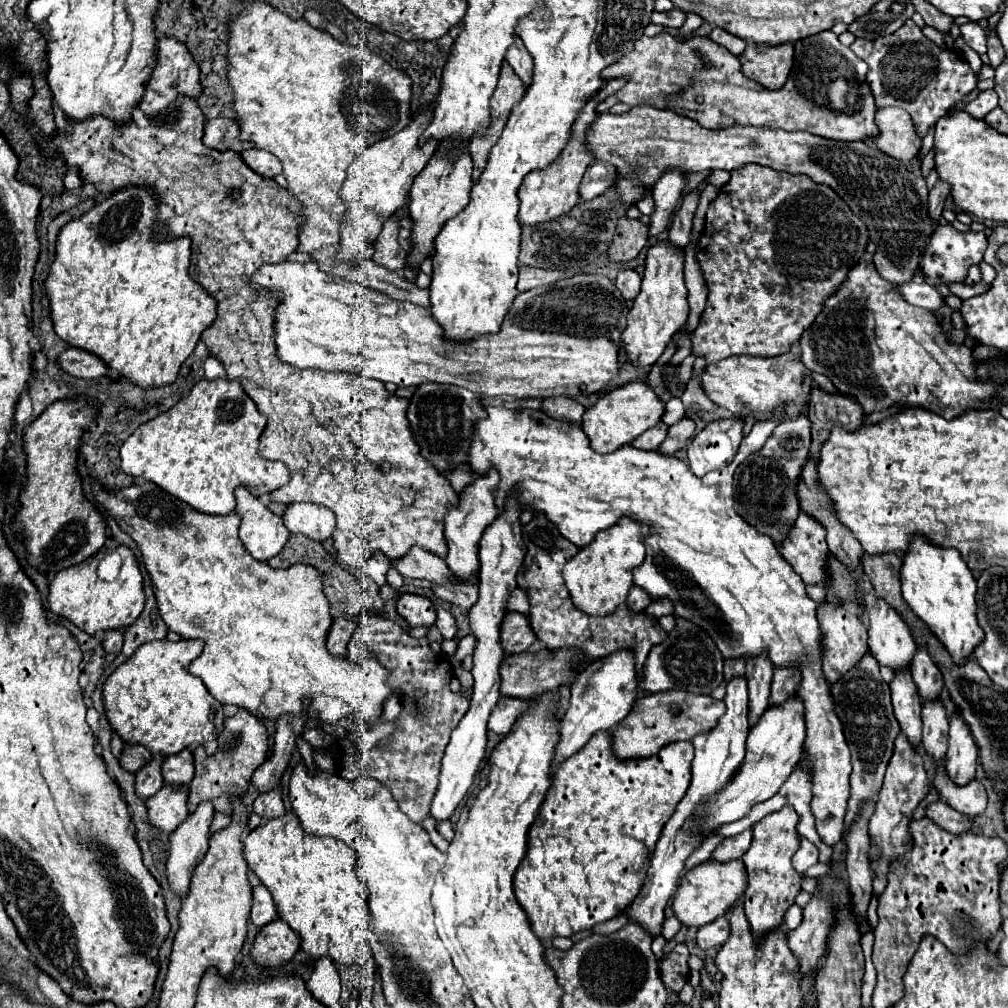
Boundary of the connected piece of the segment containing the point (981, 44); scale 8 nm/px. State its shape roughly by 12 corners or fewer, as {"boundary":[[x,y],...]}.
{"boundary":[[977,22],[961,26],[965,42],[979,54],[987,52],[987,34]]}

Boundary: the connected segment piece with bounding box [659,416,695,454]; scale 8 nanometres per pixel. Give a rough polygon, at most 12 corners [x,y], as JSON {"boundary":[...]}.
{"boundary":[[685,416],[669,428],[661,454],[685,448],[695,432],[695,422]]}

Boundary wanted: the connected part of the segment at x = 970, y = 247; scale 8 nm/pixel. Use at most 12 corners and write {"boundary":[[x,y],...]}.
{"boundary":[[939,226],[921,268],[925,282],[963,282],[983,260],[985,232]]}

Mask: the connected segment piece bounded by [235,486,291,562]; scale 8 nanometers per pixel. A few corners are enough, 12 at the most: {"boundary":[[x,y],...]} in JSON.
{"boundary":[[247,488],[235,490],[239,538],[257,560],[289,540],[283,518]]}

